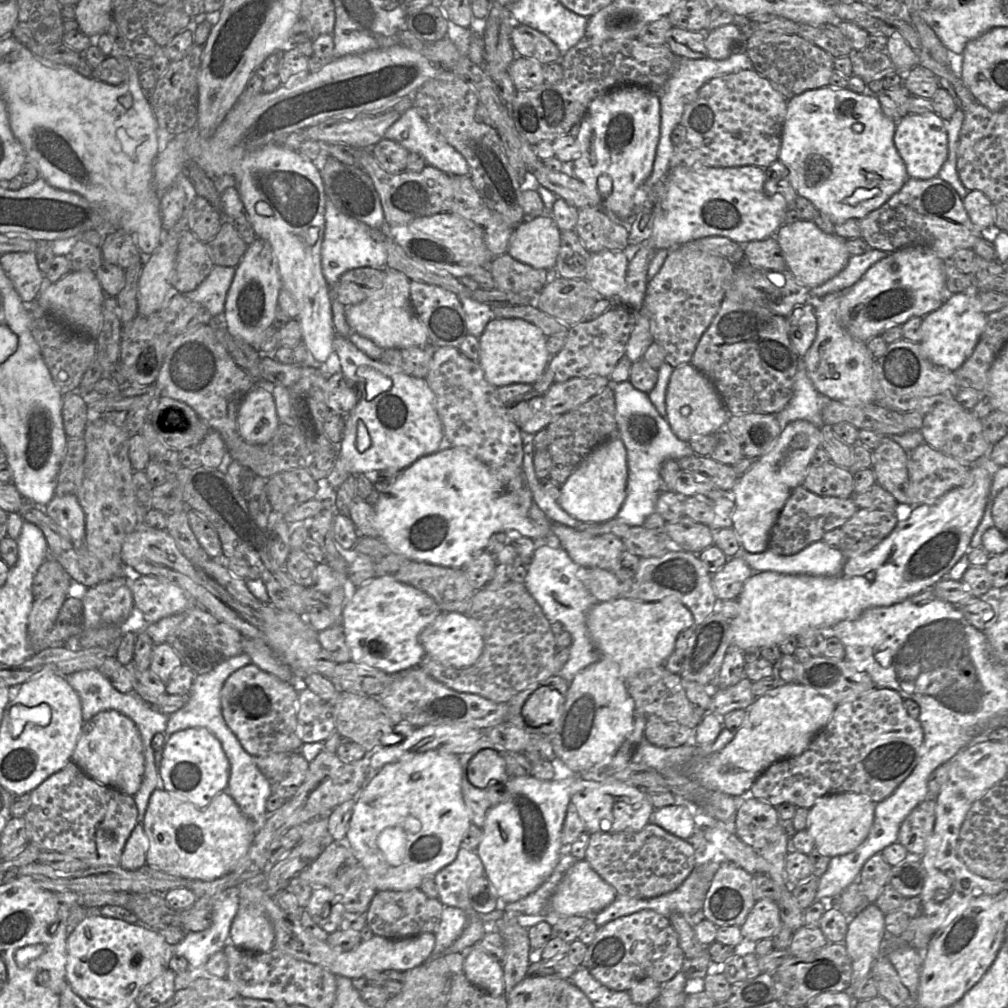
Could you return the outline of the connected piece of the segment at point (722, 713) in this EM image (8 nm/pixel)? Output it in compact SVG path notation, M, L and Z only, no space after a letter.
M744 677L733 686L712 690L707 712L723 718L734 710L748 710L756 699L752 694L752 683L750 679Z

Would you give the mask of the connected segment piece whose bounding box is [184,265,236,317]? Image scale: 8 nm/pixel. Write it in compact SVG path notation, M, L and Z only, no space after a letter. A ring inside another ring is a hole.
M214 265L209 275L194 290L184 293L190 300L205 307L212 317L224 312L225 301L236 267Z

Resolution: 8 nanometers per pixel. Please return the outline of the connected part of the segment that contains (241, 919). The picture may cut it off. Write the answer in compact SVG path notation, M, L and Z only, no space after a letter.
M240 899L237 915L235 916L230 928L229 942L239 949L266 953L274 948L274 940L275 933L269 918L257 907L242 907Z

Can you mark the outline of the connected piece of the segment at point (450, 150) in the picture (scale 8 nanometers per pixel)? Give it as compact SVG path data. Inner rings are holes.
M414 106L388 128L384 138L399 143L409 152L420 154L428 165L445 173L469 175L466 159L432 129Z

